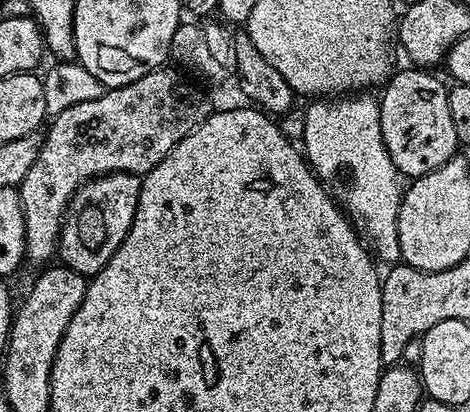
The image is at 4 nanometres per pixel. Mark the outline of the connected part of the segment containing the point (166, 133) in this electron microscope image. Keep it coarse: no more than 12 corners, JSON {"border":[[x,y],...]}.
{"border":[[171,66],[46,125],[17,185],[28,261],[56,255],[67,203],[151,172],[211,117]]}

